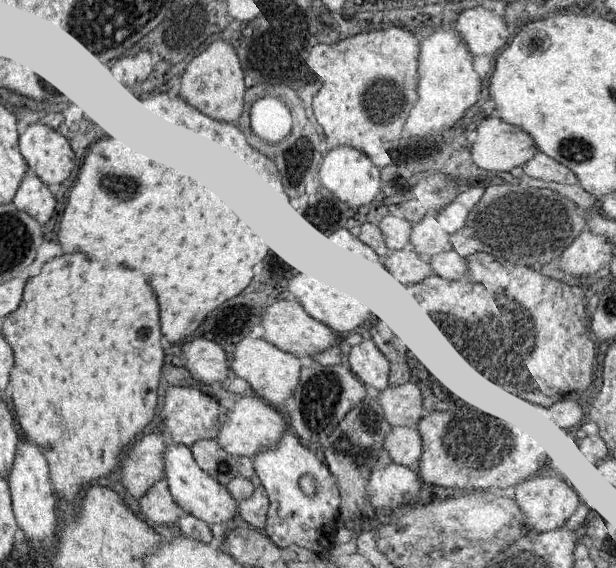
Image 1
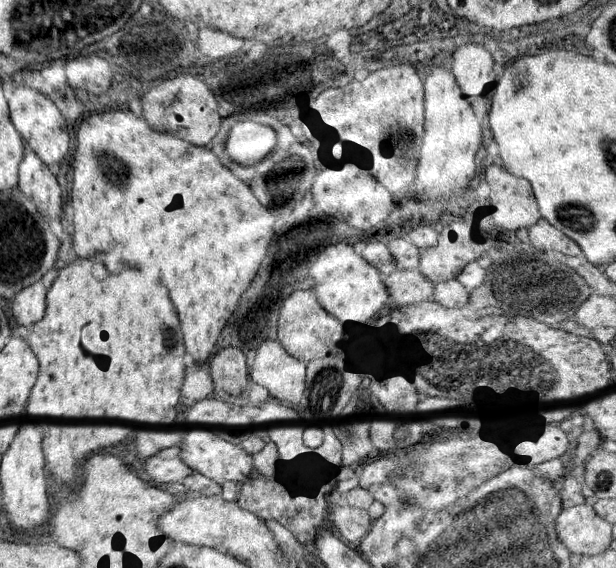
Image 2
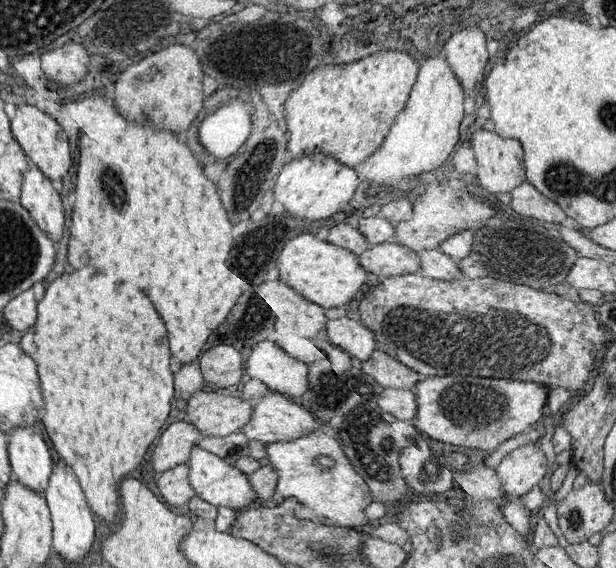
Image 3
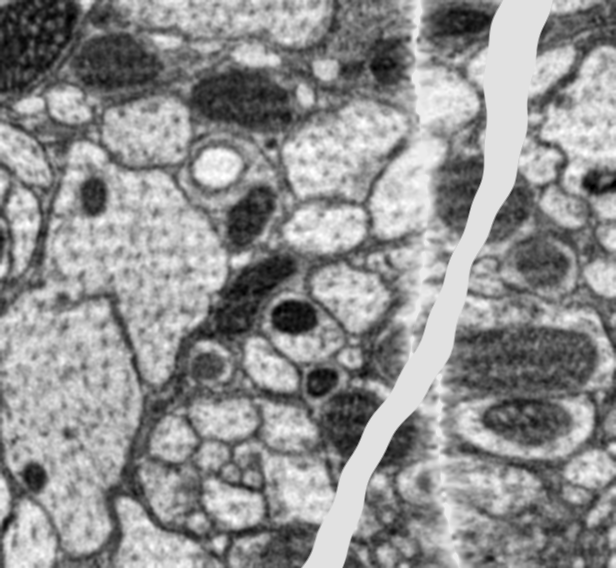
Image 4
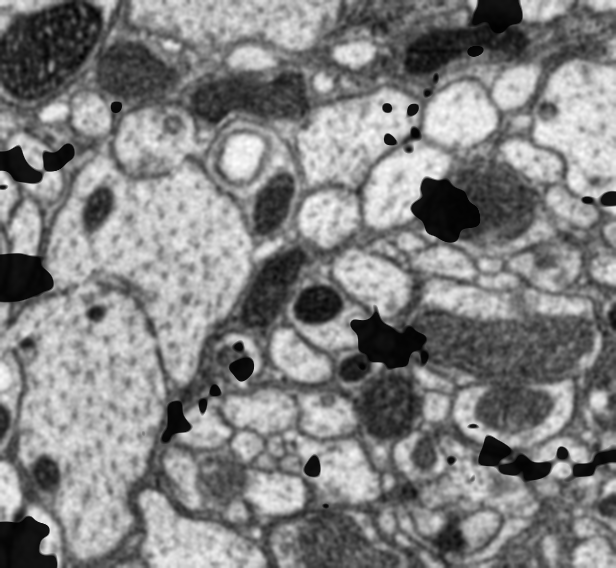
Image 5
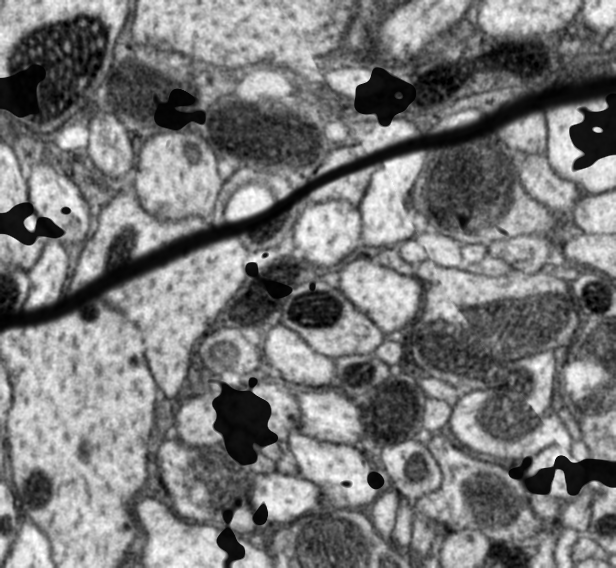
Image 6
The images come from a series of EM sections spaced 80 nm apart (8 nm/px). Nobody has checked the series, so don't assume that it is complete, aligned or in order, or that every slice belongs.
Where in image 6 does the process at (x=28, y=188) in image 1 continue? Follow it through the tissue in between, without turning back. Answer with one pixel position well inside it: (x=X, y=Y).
(x=47, y=277)

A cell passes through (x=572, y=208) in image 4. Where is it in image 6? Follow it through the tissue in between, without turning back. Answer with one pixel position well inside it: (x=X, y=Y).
(x=536, y=176)

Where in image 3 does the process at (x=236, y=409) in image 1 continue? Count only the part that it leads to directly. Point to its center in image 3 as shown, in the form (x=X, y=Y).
(x=276, y=420)

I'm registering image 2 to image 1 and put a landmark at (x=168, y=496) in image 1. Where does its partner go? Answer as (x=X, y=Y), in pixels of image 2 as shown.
(x=174, y=457)

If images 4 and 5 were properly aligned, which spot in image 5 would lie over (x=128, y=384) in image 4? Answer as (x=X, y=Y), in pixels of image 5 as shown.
(x=153, y=371)

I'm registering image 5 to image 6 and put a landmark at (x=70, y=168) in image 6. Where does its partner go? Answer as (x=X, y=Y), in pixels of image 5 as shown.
(x=48, y=141)

